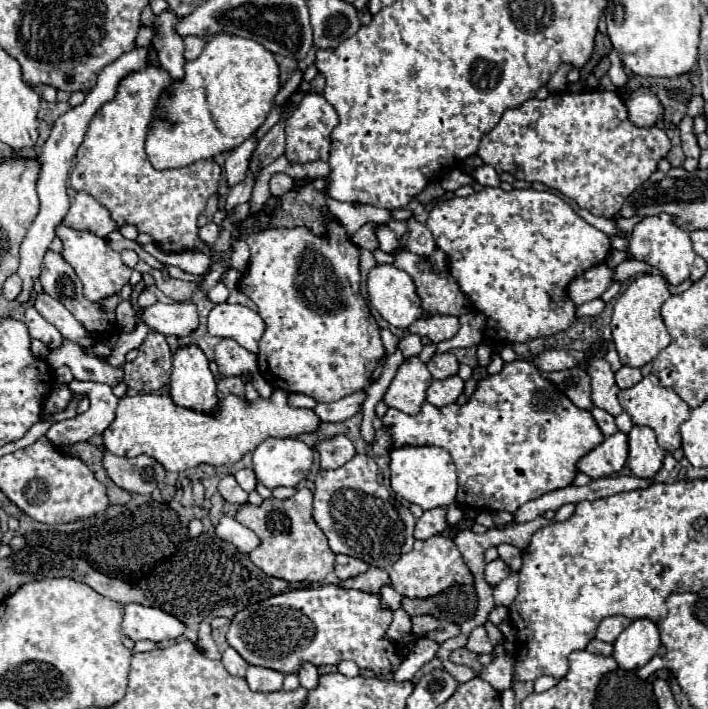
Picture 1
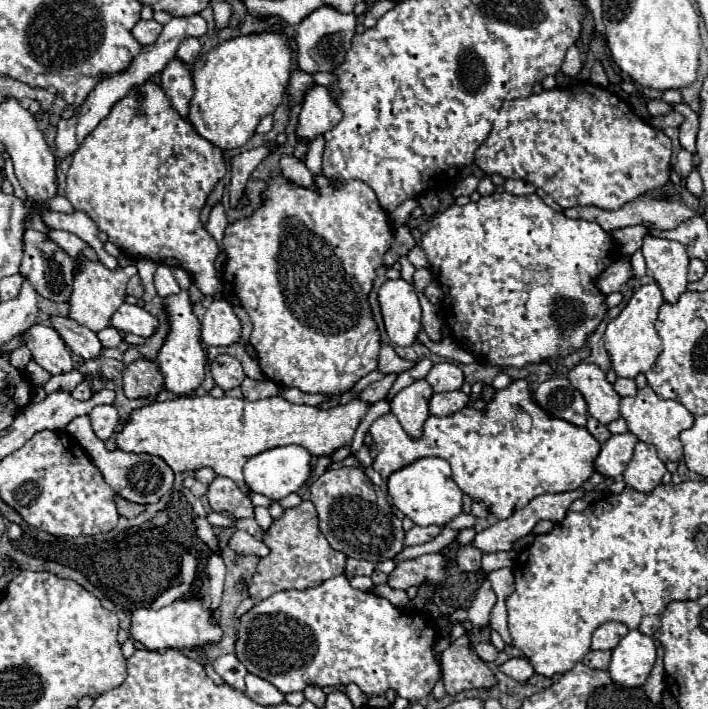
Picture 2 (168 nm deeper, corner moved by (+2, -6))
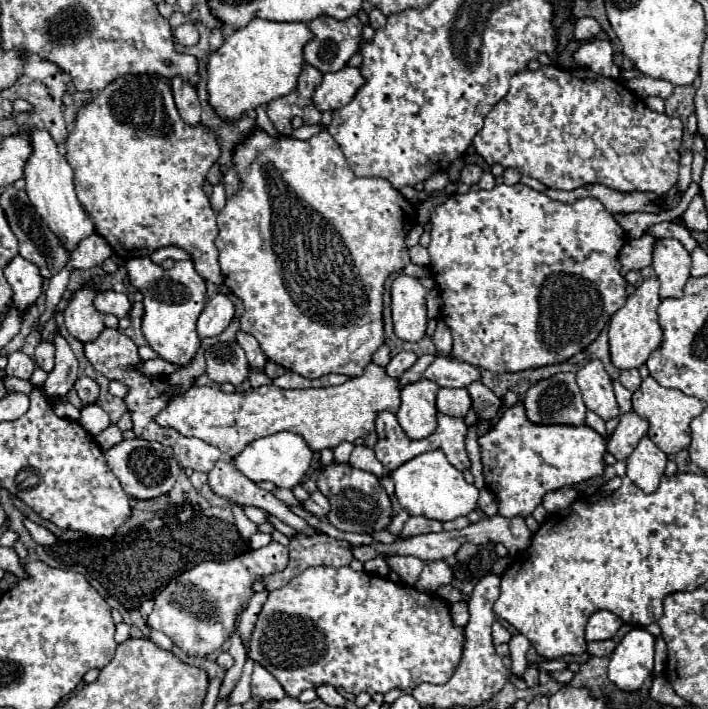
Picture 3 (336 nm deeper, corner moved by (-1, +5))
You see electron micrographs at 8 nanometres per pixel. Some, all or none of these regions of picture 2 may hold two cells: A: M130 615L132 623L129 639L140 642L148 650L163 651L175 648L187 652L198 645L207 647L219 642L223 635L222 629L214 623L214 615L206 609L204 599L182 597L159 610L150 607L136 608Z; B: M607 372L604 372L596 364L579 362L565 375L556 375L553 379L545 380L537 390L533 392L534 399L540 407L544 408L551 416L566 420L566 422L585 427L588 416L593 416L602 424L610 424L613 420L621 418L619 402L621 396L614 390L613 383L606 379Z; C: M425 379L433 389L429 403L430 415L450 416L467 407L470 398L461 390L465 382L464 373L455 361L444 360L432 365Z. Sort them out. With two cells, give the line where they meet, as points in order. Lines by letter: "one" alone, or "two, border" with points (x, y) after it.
A: one
B: two, border (565, 374), (568, 381), (583, 397), (589, 414)
C: two, border (460, 389), (446, 391), (433, 393)

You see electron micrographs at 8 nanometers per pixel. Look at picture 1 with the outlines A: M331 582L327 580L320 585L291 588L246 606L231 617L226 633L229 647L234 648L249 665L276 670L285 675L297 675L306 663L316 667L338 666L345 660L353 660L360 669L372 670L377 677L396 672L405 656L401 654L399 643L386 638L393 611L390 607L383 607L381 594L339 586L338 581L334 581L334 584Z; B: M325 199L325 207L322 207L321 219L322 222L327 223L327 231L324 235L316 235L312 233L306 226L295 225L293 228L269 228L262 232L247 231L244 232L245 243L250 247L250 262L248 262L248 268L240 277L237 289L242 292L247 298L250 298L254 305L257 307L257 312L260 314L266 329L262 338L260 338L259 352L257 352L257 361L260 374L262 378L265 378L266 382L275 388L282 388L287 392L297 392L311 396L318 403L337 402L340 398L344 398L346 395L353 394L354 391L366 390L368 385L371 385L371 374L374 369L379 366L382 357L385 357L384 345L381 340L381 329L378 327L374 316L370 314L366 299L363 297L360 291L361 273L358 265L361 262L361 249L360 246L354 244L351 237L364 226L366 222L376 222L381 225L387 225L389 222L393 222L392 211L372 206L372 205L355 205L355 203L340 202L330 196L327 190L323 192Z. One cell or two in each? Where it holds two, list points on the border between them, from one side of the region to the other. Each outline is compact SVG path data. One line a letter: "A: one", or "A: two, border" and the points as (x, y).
A: one
B: two, border (325, 207), (339, 219), (351, 236)

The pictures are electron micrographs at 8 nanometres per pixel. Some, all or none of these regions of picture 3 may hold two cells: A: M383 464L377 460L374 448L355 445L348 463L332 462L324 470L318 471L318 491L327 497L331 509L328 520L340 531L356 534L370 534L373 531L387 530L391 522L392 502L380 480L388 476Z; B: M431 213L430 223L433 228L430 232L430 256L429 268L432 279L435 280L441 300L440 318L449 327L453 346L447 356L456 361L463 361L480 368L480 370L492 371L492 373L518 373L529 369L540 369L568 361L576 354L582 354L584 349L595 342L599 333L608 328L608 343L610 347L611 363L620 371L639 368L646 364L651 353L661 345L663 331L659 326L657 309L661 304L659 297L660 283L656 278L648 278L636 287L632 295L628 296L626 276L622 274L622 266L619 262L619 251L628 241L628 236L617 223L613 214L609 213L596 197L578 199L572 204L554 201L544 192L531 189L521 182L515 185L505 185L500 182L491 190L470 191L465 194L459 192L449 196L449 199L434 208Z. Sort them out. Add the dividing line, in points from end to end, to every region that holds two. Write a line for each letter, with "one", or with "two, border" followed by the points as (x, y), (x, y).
A: two, border (347, 463), (362, 470), (372, 472), (379, 480)
B: two, border (627, 295), (625, 302), (607, 321), (607, 326)

